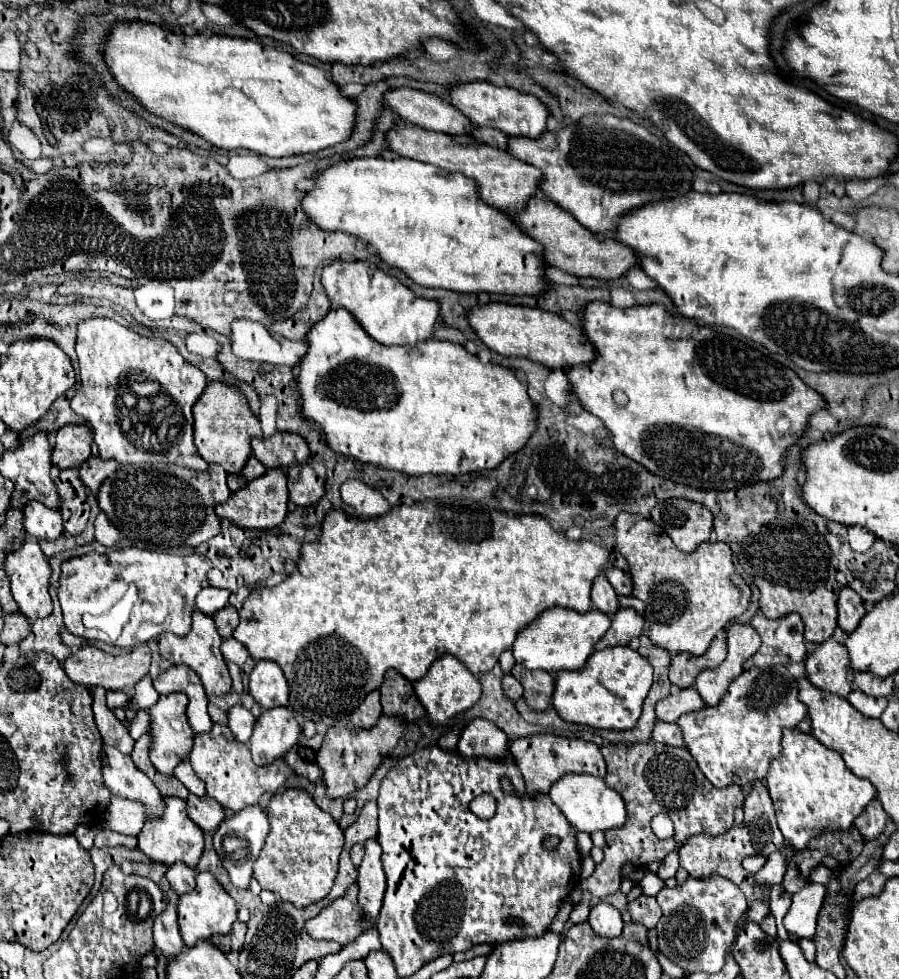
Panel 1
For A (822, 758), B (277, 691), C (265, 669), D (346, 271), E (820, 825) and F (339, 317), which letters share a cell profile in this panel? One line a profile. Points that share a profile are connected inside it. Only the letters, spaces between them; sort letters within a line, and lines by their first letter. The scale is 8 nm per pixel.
A E
B C
D
F

